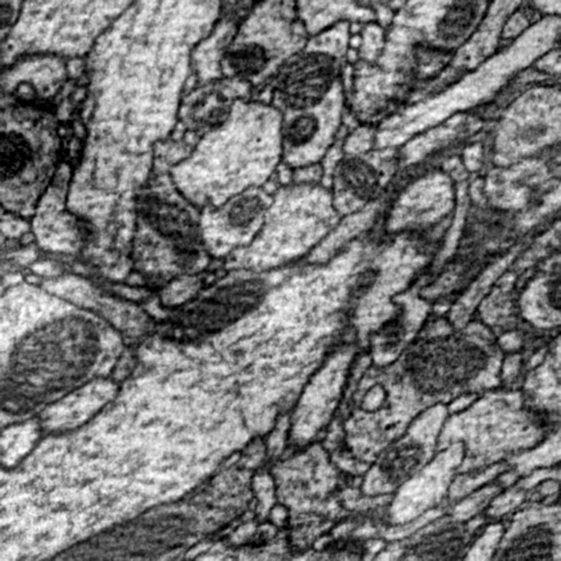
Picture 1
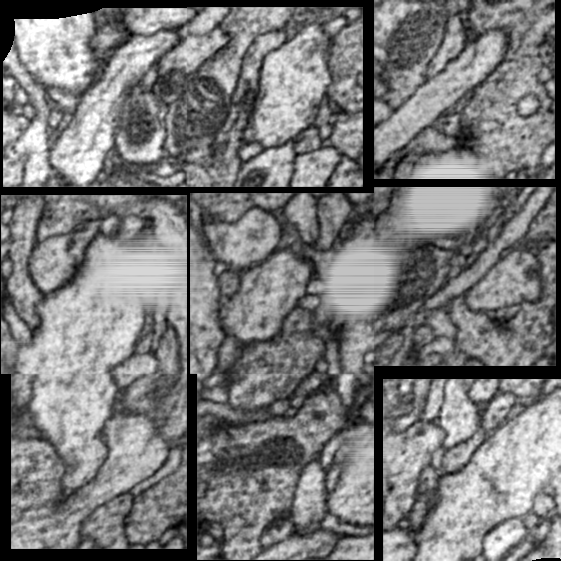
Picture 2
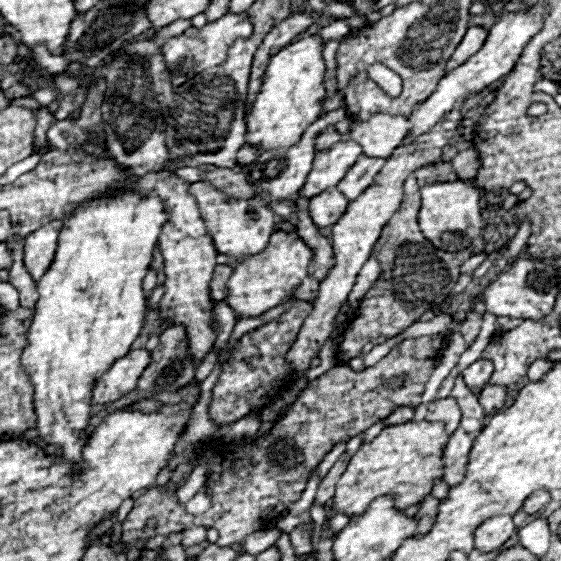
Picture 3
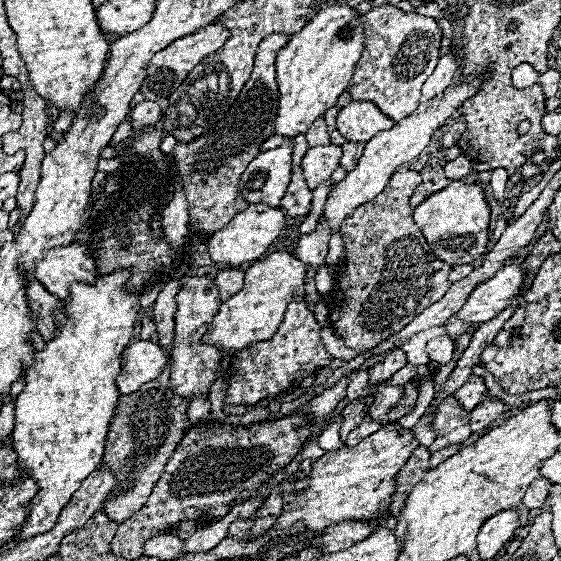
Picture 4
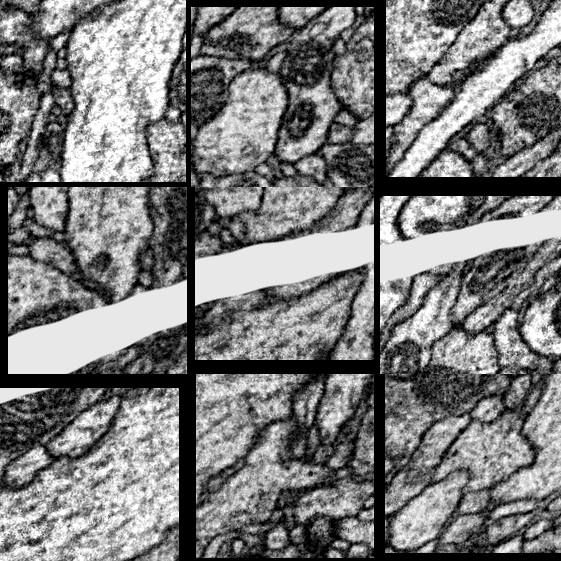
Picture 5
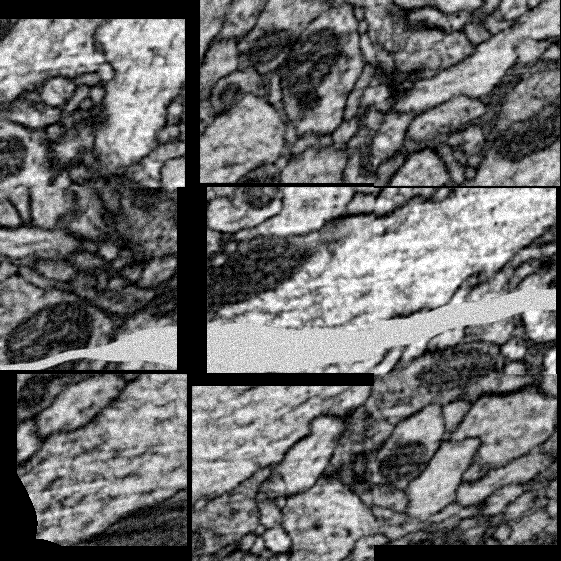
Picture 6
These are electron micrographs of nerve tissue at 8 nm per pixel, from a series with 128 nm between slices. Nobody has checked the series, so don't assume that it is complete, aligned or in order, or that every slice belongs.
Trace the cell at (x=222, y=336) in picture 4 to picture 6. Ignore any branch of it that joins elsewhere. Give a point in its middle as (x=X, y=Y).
(x=318, y=191)

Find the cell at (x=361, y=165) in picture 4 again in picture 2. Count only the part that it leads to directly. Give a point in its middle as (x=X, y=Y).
(x=480, y=57)

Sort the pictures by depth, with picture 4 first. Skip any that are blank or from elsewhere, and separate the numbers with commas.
4, 2, 3, 5, 1, 6

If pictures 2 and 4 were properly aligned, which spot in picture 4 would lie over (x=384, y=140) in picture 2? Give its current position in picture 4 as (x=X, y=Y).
(x=390, y=148)

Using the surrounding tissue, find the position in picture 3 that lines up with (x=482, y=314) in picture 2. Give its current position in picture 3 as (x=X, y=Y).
(x=488, y=322)

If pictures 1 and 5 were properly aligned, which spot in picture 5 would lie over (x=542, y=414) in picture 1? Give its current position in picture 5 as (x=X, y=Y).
(x=558, y=427)

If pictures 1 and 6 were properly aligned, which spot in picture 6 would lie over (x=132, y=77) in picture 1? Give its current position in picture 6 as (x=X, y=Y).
(x=128, y=88)

